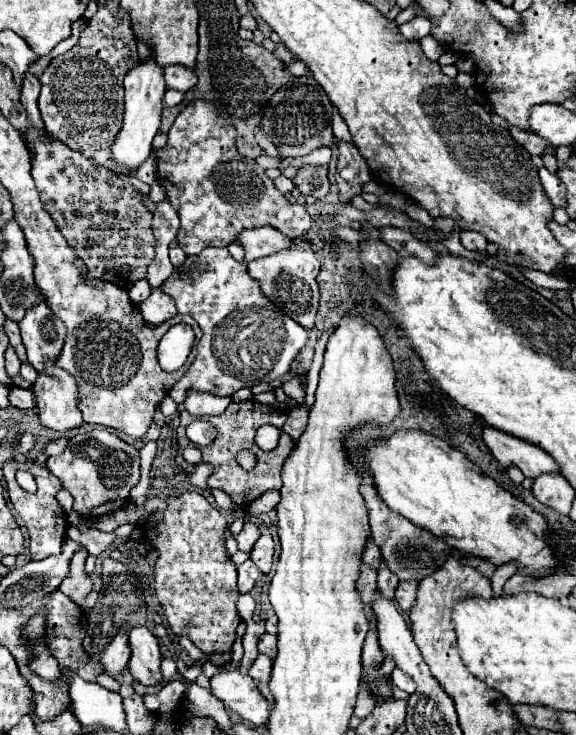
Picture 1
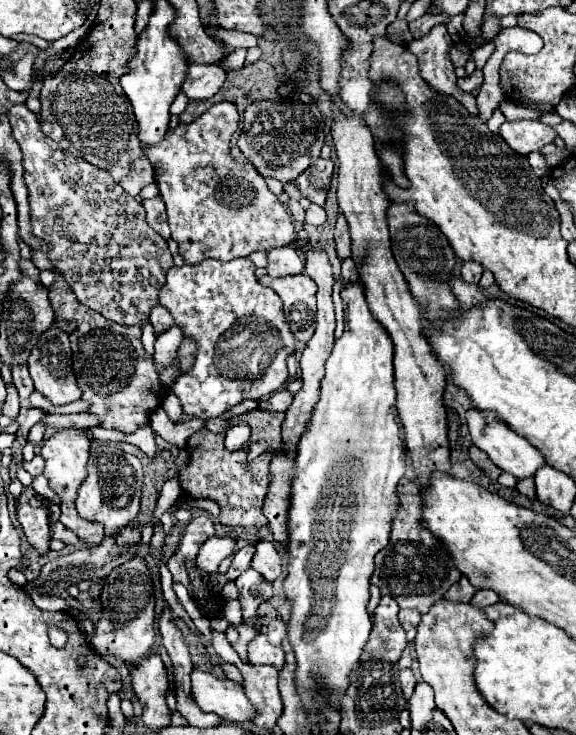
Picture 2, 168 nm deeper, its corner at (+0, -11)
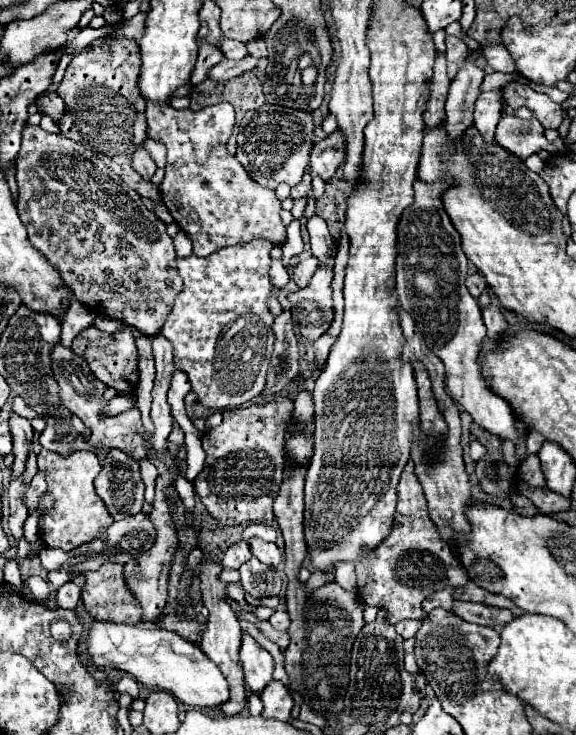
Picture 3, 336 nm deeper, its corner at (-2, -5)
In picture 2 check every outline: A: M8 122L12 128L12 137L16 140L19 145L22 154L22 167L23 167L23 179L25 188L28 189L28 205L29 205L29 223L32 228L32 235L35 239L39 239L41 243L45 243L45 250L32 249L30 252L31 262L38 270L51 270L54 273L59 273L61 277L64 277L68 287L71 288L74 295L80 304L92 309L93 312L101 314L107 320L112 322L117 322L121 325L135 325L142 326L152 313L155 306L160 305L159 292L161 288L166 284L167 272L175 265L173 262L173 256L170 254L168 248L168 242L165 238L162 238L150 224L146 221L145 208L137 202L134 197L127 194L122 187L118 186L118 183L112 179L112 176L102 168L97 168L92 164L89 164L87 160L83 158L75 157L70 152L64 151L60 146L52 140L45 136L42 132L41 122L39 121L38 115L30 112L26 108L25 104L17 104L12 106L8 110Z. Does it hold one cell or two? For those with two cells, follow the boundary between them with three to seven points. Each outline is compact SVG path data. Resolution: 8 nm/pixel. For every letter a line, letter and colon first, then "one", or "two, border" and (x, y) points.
A: one

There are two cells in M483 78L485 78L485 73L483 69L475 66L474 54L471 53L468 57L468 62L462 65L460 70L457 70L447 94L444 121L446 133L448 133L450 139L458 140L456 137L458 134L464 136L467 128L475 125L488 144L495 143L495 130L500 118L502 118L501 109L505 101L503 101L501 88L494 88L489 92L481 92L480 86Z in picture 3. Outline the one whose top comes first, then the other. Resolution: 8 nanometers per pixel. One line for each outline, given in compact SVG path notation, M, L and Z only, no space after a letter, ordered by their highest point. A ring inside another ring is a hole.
M471 53L468 62L457 70L447 94L444 121L450 139L458 140L456 136L464 136L467 128L473 125L474 107L478 95L481 94L483 78L485 73L475 66L474 54Z
M501 88L481 92L476 99L473 125L478 128L479 133L488 144L495 143L495 130L502 118L501 109L504 104Z

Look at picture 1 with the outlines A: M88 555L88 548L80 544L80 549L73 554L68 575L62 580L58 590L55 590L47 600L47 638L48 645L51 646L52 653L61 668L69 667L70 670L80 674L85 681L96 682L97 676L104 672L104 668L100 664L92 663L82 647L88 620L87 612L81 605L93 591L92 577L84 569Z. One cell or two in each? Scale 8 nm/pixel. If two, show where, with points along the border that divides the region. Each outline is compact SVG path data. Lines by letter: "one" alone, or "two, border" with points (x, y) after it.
A: two, border (58, 590), (61, 590), (80, 606)

